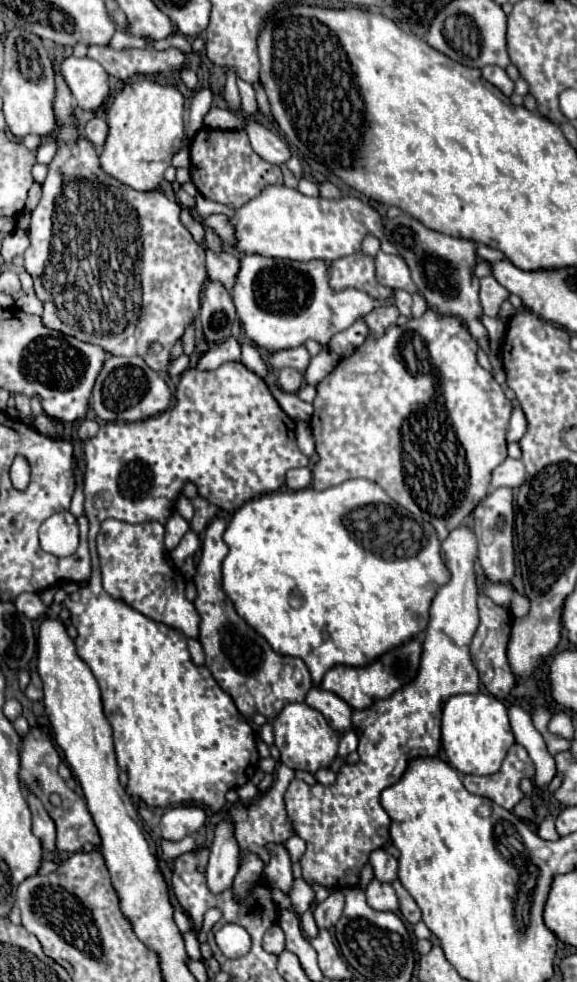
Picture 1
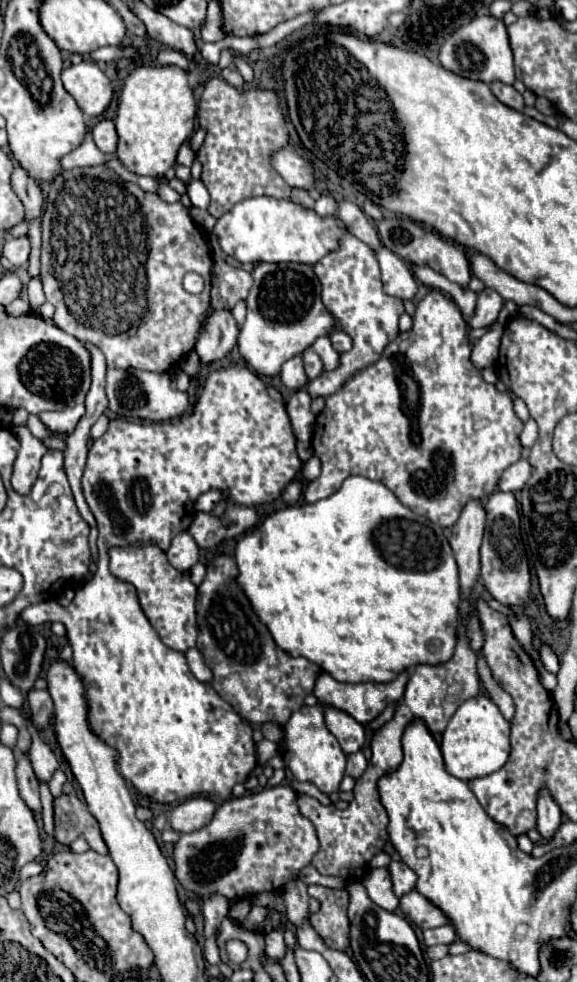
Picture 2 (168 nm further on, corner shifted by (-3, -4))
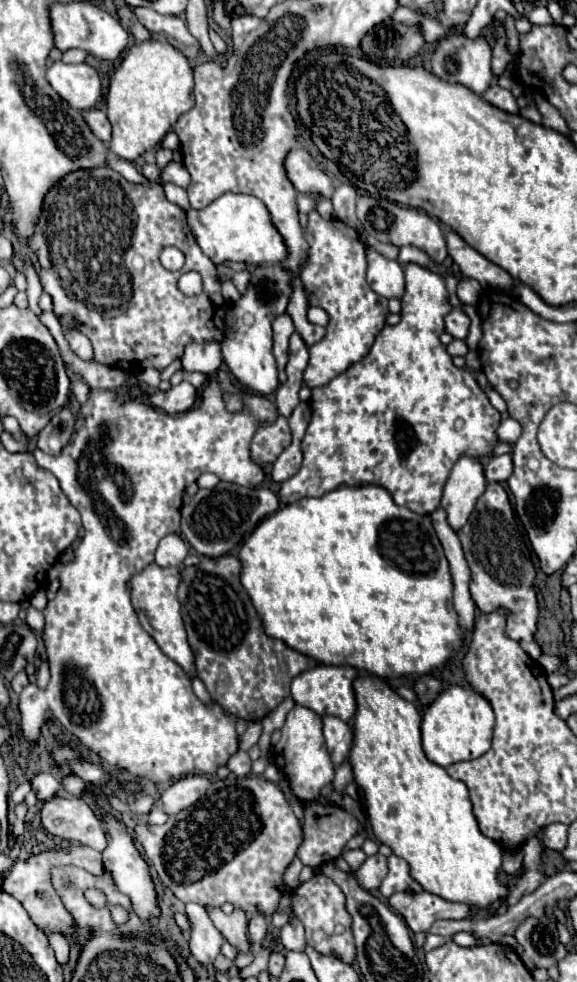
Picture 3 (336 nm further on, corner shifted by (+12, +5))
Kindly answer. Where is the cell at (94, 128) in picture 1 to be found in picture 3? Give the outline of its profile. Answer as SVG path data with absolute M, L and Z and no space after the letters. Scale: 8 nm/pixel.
M90 109L84 113L84 119L88 121L90 129L96 133L96 137L100 137L104 143L110 141L110 133L112 133L112 127L110 127L110 121L106 117L104 111L100 109Z

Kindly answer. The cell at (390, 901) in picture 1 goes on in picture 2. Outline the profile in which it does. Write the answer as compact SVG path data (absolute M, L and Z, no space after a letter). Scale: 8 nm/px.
M375 868L369 870L367 876L363 878L363 886L369 892L369 898L381 906L387 912L395 912L399 906L399 898L393 894L391 888L391 878L387 874L387 868Z

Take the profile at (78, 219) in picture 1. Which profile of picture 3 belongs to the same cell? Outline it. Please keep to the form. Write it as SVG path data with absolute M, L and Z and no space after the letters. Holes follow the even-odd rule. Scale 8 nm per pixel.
M110 167L70 173L48 193L38 219L38 231L30 245L42 267L42 287L52 295L54 315L64 327L76 327L86 333L94 347L94 359L100 363L122 371L134 371L134 375L146 365L162 371L174 359L182 357L188 343L222 341L224 319L230 303L224 301L220 293L216 265L204 257L202 249L196 245L186 225L186 213L166 199L162 183L128 183ZM168 245L176 245L186 255L180 273L170 273L160 265L160 253ZM186 271L198 271L202 275L204 291L200 295L188 297L178 289L178 277Z

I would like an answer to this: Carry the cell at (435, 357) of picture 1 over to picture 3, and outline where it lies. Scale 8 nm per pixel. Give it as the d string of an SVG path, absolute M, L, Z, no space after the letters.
M414 263L406 265L404 273L406 293L402 297L400 323L384 327L362 361L346 369L328 385L312 389L312 419L300 445L304 459L300 471L280 485L278 497L284 505L296 503L304 497L322 497L340 485L380 485L388 489L396 505L428 515L440 505L442 487L454 461L458 461L464 453L472 457L490 455L498 443L496 425L500 421L500 413L490 405L474 375L468 369L452 365L452 357L440 343L444 317L452 309L444 277Z

